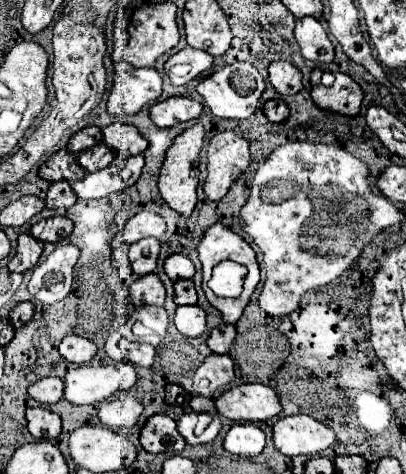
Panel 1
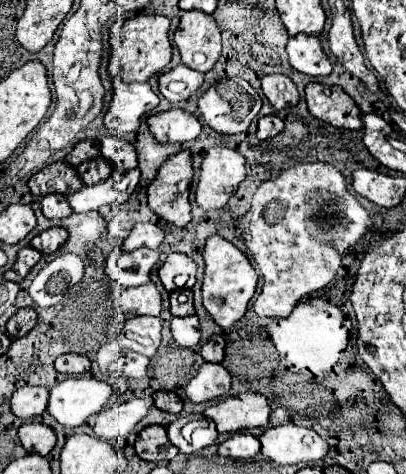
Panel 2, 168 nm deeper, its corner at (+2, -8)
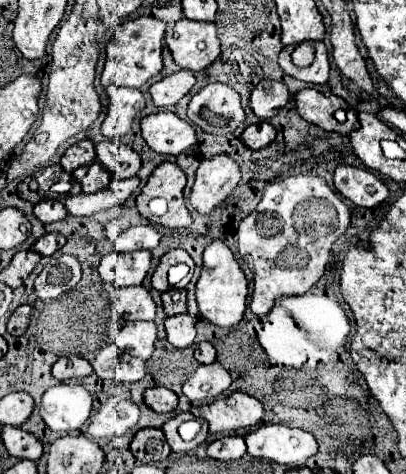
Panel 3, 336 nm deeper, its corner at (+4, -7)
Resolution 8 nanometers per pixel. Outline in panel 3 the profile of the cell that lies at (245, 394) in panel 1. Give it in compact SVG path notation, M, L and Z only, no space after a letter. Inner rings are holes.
M235 391L227 399L217 399L201 407L191 407L191 413L205 419L209 423L209 433L215 435L257 425L263 417L263 405L251 395Z

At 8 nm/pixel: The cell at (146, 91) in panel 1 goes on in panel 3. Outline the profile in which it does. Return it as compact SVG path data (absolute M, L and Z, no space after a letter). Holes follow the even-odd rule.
M107 87L109 97L109 113L101 125L101 131L107 139L123 137L131 131L131 123L139 111L145 109L145 99L139 89L127 87Z

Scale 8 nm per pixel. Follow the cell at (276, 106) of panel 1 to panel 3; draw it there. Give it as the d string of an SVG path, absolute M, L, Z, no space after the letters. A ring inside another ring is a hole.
M259 123L259 125L249 125L243 133L241 133L241 141L247 149L263 149L267 147L273 139L275 139L275 129L269 123Z

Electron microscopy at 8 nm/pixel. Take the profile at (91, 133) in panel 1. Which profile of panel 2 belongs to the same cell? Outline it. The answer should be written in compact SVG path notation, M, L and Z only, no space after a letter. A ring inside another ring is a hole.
M81 140L75 144L75 148L65 156L65 162L69 162L73 168L79 166L85 160L91 160L99 156L99 140Z

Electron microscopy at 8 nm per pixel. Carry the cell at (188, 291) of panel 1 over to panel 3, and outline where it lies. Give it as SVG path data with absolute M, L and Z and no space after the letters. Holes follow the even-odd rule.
M169 289L165 293L161 293L161 301L163 301L163 309L167 315L179 315L179 313L187 313L187 301L185 301L185 293L179 289Z

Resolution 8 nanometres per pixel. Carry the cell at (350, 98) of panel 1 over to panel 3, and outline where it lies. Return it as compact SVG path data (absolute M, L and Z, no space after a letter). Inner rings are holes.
M301 89L295 93L297 113L311 125L317 125L323 131L337 131L341 135L349 135L359 129L357 111L351 109L341 97L333 93L321 93L317 89ZM335 109L347 111L347 123L337 123L333 119Z

